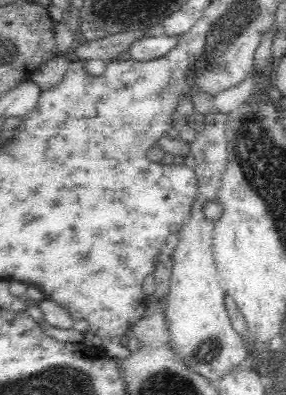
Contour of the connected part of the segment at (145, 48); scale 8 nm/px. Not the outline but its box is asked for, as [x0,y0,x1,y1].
[123,35,181,61]

